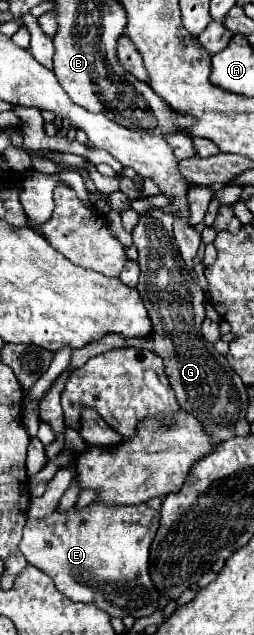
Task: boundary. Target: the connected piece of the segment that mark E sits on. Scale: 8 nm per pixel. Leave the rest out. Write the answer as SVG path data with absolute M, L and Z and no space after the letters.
M91 503L79 513L75 513L75 509L69 509L67 513L55 511L53 515L43 519L27 517L19 549L29 565L45 571L55 581L55 587L71 601L95 603L99 609L119 619L123 619L125 615L131 615L135 619L149 617L159 609L159 593L149 577L149 547L159 529L159 519L161 513L145 503L135 507L107 507L101 503Z

